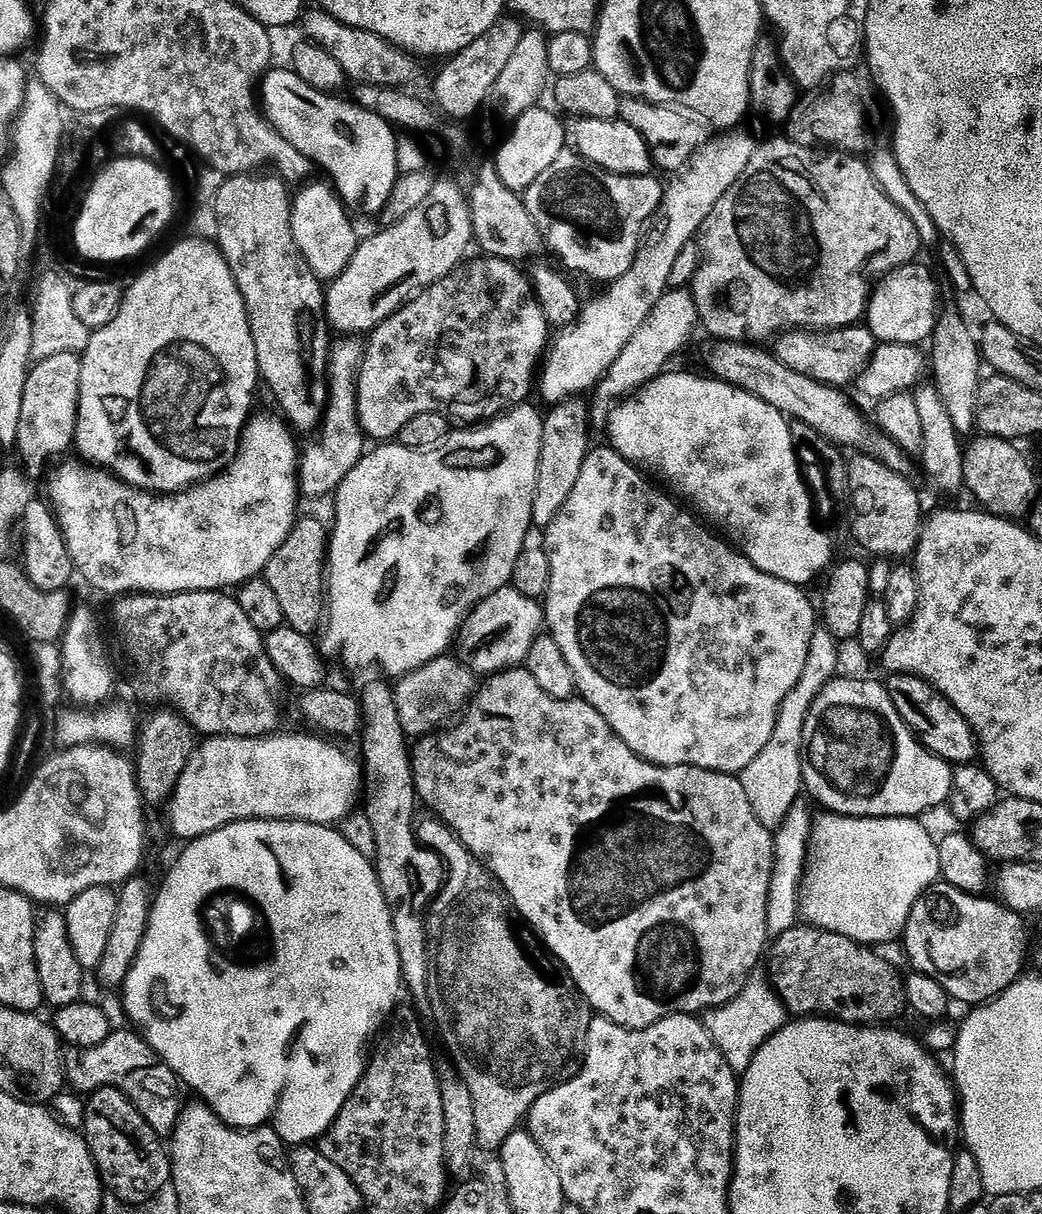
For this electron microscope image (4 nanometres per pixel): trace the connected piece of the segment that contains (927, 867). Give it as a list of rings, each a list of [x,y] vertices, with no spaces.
[[[820,814],[812,821],[812,833],[809,834],[808,855],[805,862],[804,876],[799,889],[799,915],[805,925],[819,928],[822,932],[833,932],[842,934],[859,944],[869,946],[880,946],[876,944],[888,944],[891,940],[901,939],[906,922],[910,918],[910,910],[918,902],[918,898],[923,892],[928,891],[933,884],[941,879],[940,867],[938,866],[938,843],[920,825],[921,821],[916,818],[906,816],[887,816],[886,818],[874,818],[873,816],[837,816],[835,814]]]

